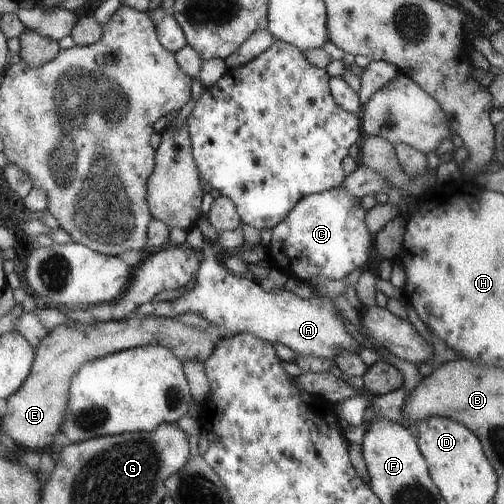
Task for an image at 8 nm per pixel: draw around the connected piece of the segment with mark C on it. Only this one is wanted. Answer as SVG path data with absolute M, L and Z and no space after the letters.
M335 187L306 194L291 207L291 210L287 211L287 216L279 224L270 228L271 242L264 246L267 253L266 260L270 267L279 268L285 275L297 281L307 282L313 276L327 278L327 280L342 279L353 268L359 268L369 260L373 237L365 226L365 214L361 202L351 194L347 194L343 188Z

